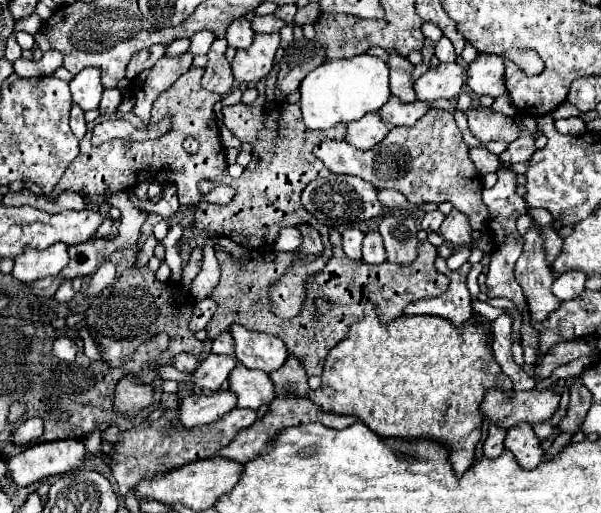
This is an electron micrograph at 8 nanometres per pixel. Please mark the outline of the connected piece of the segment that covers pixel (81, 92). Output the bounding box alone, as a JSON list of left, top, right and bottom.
[69,68,101,110]

